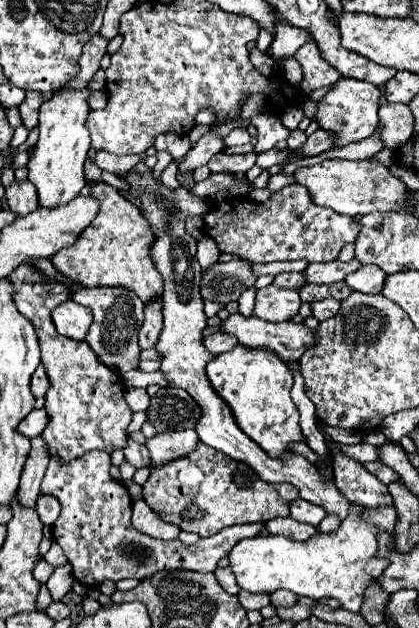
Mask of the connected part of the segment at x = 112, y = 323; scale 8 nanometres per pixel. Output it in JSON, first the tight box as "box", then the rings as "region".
{"box":[71,288,143,374],"region":[[[75,288],[71,300],[93,310],[93,324],[85,342],[91,346],[101,364],[115,374],[125,374],[139,366],[139,330],[143,326],[143,302],[137,294],[121,288]]]}

